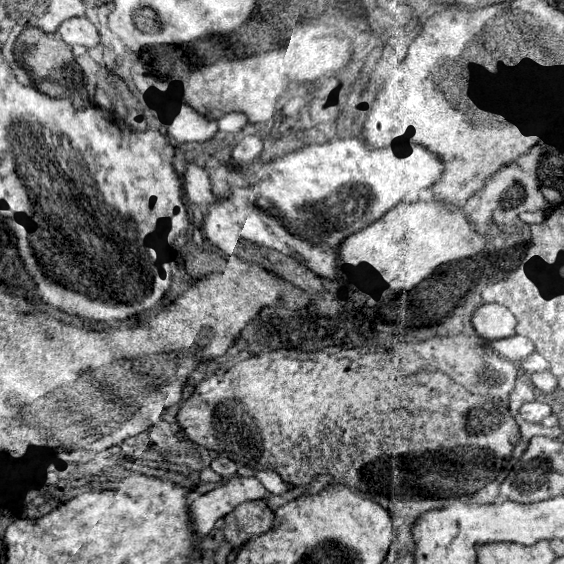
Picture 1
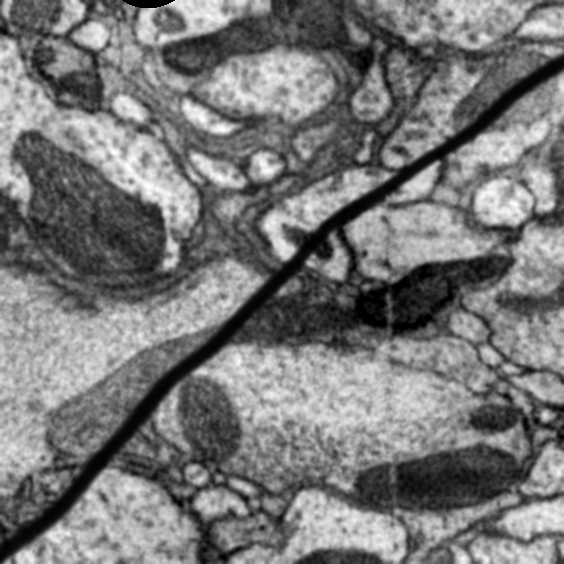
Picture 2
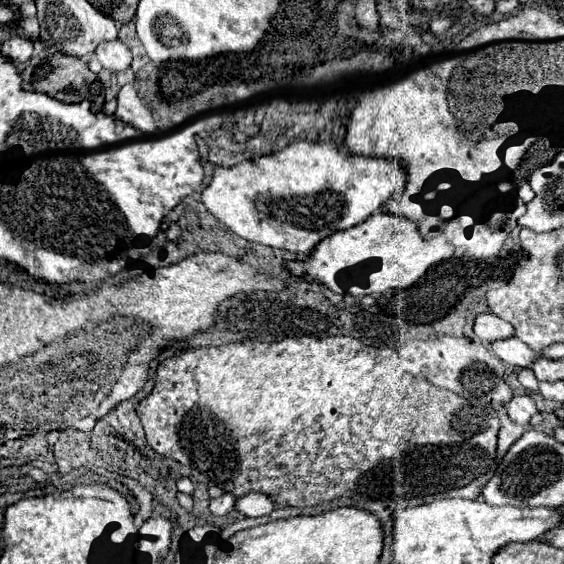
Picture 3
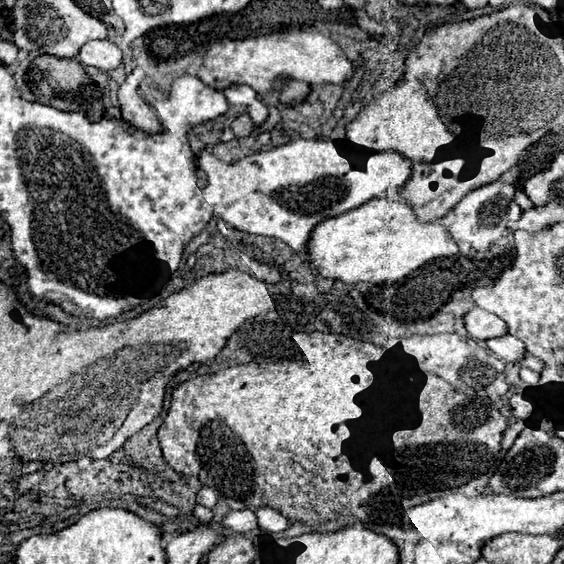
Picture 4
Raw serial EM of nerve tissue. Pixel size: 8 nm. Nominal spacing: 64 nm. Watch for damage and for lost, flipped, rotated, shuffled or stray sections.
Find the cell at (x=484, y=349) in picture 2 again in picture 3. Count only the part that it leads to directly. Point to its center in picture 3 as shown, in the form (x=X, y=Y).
(x=514, y=351)

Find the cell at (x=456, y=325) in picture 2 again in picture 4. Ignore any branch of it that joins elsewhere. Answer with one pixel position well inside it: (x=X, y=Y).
(x=480, y=325)

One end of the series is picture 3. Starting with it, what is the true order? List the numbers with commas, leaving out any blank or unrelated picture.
3, 4, 1, 2

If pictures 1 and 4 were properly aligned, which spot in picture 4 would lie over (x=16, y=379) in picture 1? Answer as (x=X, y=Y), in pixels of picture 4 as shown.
(x=22, y=377)

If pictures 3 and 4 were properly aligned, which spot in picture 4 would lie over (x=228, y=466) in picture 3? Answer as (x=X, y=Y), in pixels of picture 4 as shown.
(x=248, y=480)

